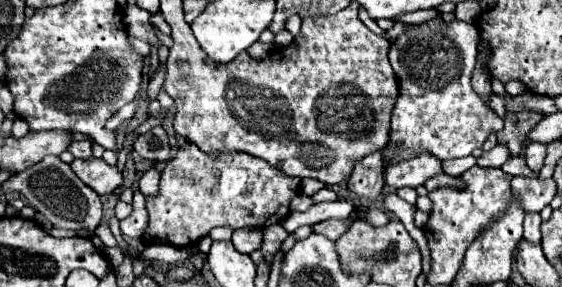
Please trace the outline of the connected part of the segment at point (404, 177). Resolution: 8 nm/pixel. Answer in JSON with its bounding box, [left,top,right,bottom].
[384,153,442,189]

